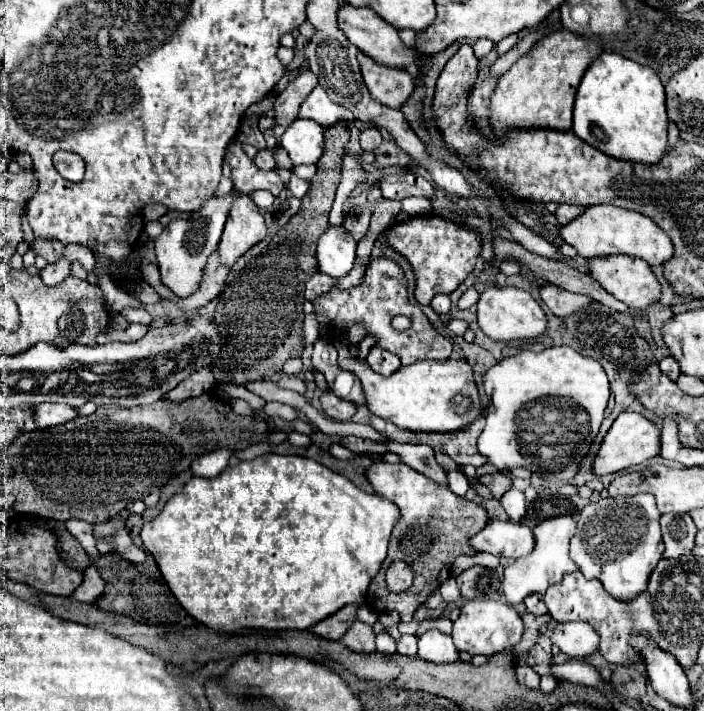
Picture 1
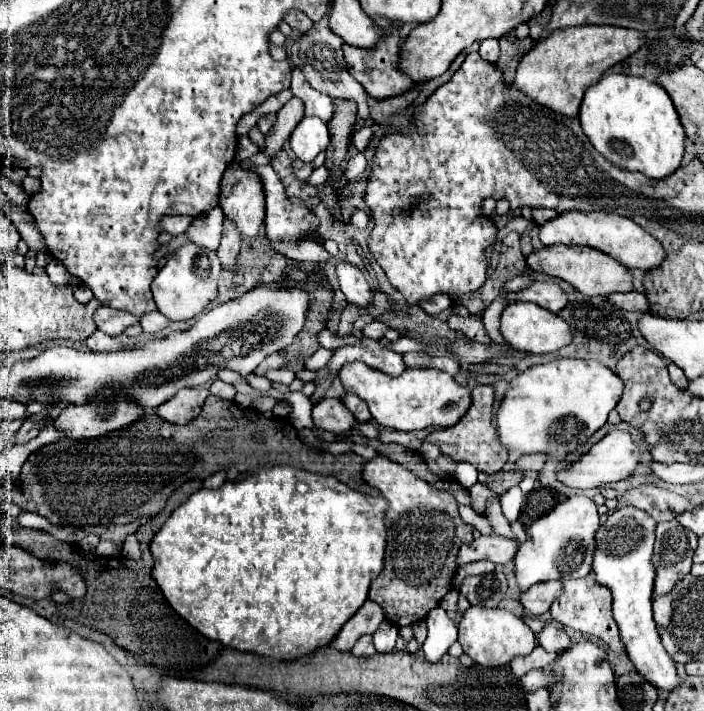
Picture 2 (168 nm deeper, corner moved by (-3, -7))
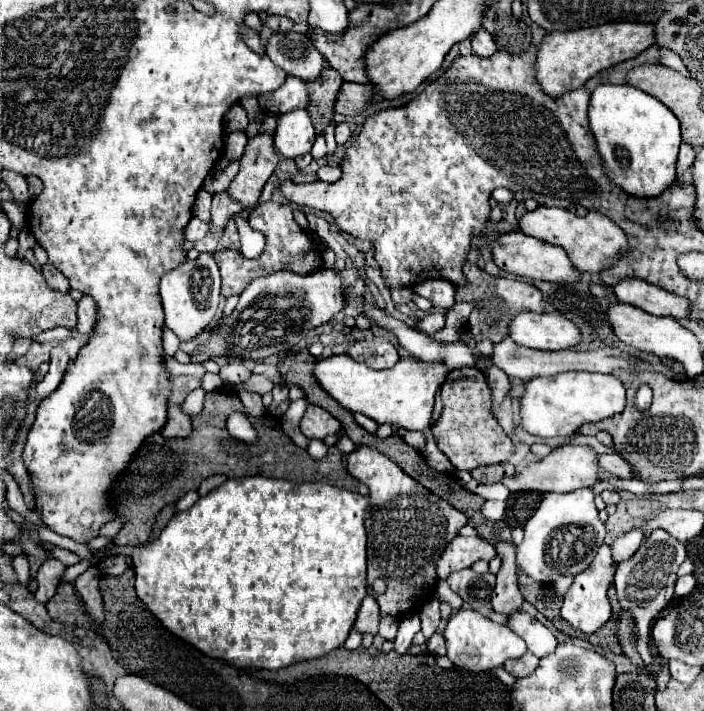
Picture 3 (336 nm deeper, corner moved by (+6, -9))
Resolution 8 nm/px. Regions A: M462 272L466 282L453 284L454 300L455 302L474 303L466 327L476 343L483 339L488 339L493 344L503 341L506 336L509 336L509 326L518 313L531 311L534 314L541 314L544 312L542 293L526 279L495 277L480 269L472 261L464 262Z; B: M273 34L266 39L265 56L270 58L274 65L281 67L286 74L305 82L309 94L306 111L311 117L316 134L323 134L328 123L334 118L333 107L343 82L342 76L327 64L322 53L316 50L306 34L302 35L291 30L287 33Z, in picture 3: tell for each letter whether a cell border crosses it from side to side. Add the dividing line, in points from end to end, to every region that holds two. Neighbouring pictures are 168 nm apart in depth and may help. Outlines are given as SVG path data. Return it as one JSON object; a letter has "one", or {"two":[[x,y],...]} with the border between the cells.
{"A":"one","B":{"two":[[326,63],[318,78],[305,82]]}}

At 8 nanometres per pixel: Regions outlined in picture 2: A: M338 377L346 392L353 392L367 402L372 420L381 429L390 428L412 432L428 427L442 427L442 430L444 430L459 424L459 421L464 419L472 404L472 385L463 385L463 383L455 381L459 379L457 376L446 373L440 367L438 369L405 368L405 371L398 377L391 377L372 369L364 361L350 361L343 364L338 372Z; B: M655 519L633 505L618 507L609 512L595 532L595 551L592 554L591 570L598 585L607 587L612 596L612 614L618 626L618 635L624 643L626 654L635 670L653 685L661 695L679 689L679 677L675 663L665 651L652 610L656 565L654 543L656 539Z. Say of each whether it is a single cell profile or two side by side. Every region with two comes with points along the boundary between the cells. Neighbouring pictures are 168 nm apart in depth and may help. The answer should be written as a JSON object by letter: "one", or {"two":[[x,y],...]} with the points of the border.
{"A":"one","B":"one"}

